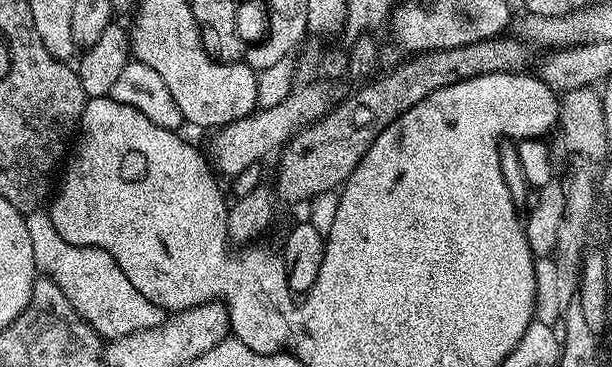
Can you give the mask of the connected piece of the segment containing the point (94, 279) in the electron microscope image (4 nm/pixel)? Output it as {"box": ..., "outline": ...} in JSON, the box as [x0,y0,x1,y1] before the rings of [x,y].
{"box":[26,210,166,341],"outline":[[[43,210],[29,211],[26,215],[30,229],[30,246],[34,248],[36,266],[47,278],[53,279],[60,286],[62,293],[66,293],[70,305],[74,305],[76,312],[101,337],[111,341],[126,337],[127,334],[138,333],[140,330],[154,329],[164,322],[166,313],[163,309],[150,301],[146,301],[146,297],[142,297],[142,293],[138,293],[138,289],[134,289],[134,285],[130,285],[130,277],[126,277],[126,273],[122,273],[122,269],[118,269],[118,261],[114,261],[114,257],[110,257],[110,253],[97,247],[70,245],[60,236],[58,229],[54,229],[51,214],[47,210]]]}

